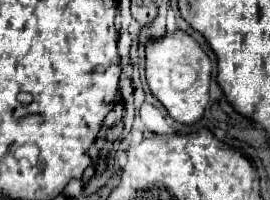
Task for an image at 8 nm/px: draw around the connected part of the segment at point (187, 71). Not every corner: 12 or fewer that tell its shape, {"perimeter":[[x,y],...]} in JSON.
{"perimeter":[[175,30],[145,44],[153,96],[183,124],[209,102],[211,58]]}

